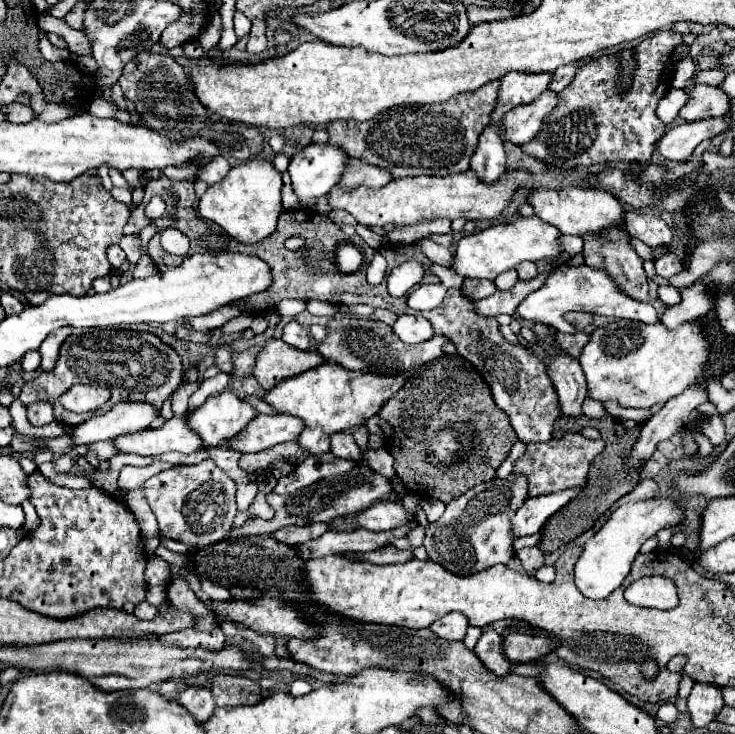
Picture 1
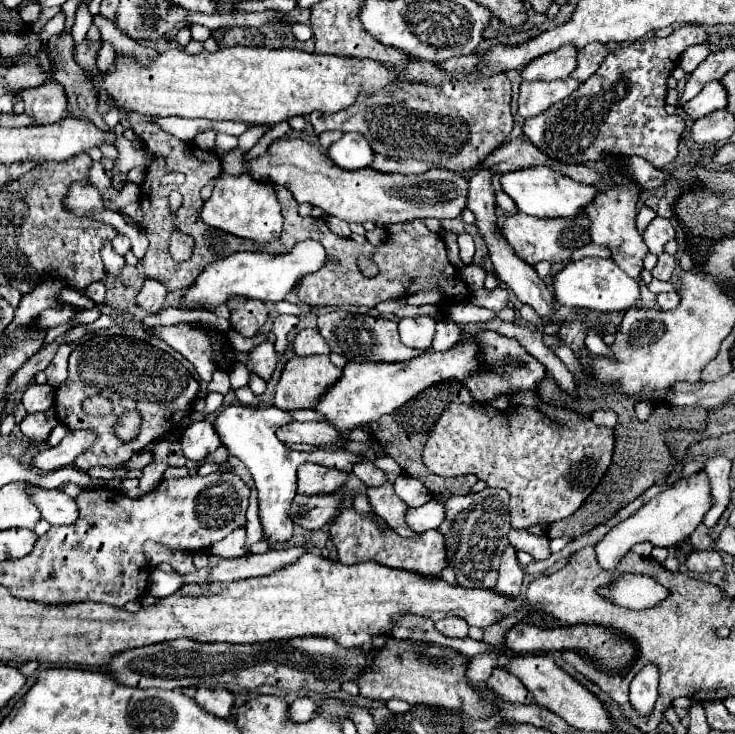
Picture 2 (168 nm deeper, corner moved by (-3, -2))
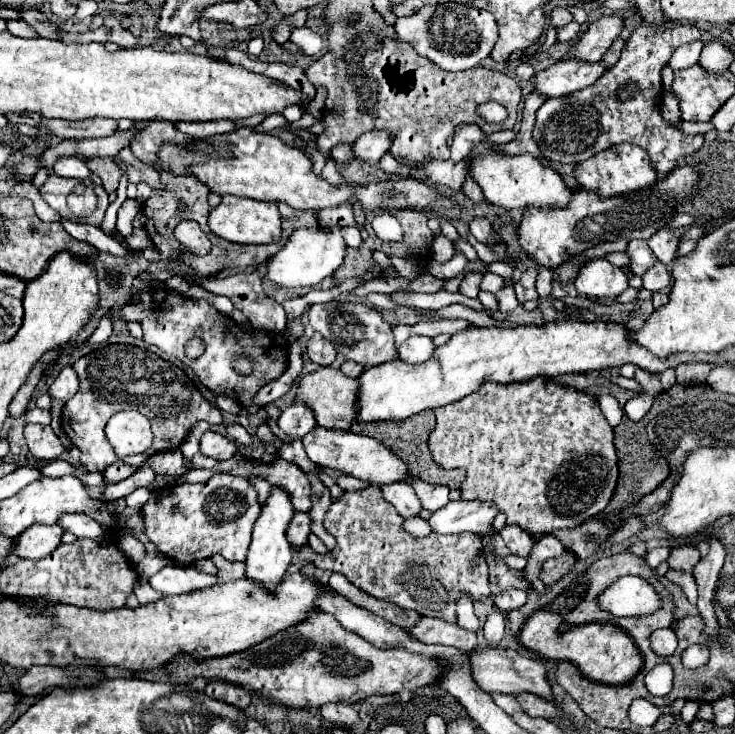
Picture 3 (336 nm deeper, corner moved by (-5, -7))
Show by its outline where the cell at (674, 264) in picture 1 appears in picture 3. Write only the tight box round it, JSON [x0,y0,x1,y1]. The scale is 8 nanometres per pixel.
[643,262,671,292]

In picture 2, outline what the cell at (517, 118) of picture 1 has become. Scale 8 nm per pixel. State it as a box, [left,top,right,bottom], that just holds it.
[517,79,581,117]

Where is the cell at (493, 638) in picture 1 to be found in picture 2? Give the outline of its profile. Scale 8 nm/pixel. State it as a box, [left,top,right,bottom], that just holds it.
[487,667,535,705]

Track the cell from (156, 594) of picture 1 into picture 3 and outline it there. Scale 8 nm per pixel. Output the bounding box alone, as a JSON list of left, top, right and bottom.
[149,564,219,596]

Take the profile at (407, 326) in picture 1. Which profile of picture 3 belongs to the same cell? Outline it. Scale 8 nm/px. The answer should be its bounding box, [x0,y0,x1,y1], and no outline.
[399,336,435,364]

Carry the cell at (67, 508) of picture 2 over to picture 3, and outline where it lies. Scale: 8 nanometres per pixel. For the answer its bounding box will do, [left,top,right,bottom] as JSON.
[57,512,105,538]

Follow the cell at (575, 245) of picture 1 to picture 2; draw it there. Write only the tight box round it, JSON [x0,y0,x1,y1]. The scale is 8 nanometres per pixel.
[571,243,611,259]

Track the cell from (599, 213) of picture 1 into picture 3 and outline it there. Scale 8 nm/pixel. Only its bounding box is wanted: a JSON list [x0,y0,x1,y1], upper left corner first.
[471,142,573,210]

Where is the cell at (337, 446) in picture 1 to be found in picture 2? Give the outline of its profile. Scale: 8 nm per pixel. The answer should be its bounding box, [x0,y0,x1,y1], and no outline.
[353,461,391,487]

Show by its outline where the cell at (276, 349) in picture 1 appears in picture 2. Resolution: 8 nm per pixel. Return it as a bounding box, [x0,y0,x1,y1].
[275,355,343,409]

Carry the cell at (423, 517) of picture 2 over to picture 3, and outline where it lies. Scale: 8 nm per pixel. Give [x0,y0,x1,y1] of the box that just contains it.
[429,502,497,534]

